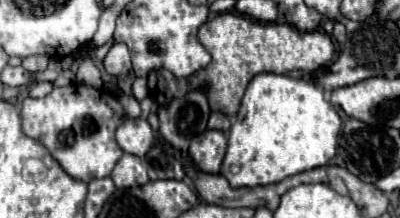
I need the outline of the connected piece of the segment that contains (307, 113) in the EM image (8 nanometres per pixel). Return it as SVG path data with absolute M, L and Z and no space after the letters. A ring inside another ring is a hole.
M260 73L248 83L236 121L232 123L232 129L228 135L228 151L226 151L220 175L224 175L232 187L256 187L256 185L280 183L282 179L292 177L296 173L322 167L336 153L340 127L342 127L340 115L324 99L324 91L318 85L306 83L302 79L294 79L288 75Z

